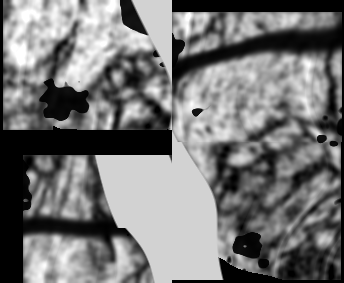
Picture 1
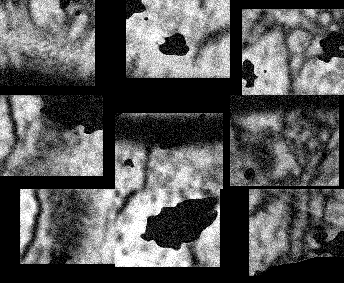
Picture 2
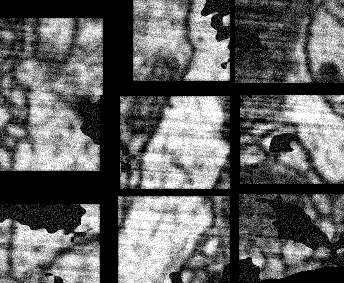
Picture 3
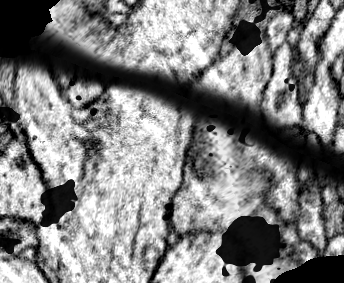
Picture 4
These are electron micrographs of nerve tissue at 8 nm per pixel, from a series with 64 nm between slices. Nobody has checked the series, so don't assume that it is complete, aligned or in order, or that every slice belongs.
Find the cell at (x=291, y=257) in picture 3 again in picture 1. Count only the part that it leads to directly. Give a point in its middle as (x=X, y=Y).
(x=323, y=211)

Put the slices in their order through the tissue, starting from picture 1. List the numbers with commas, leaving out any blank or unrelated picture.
1, 4, 2, 3

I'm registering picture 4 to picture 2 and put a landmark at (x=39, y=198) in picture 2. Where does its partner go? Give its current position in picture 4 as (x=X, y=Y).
(x=41, y=276)

